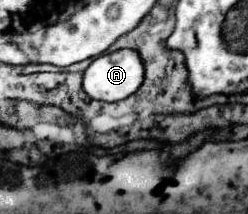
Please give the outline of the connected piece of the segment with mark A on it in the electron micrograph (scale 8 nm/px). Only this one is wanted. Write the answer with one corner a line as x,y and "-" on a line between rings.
133,49
105,53
85,69
83,91
91,99
121,101
143,83
143,63

